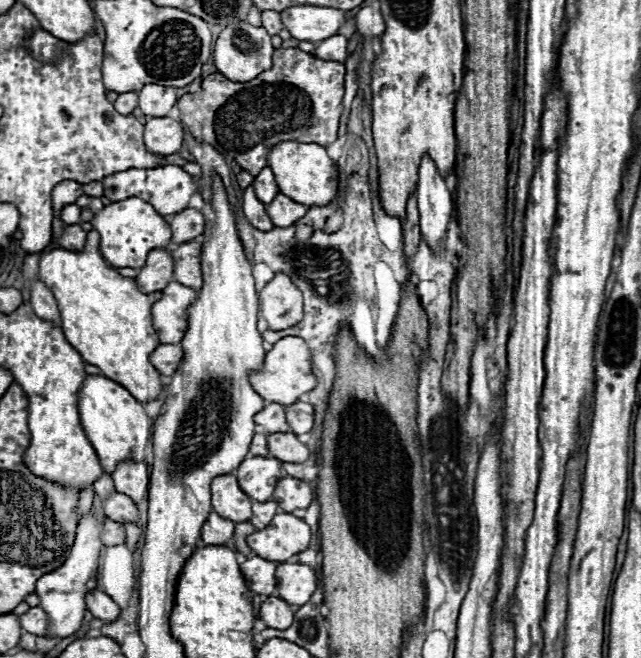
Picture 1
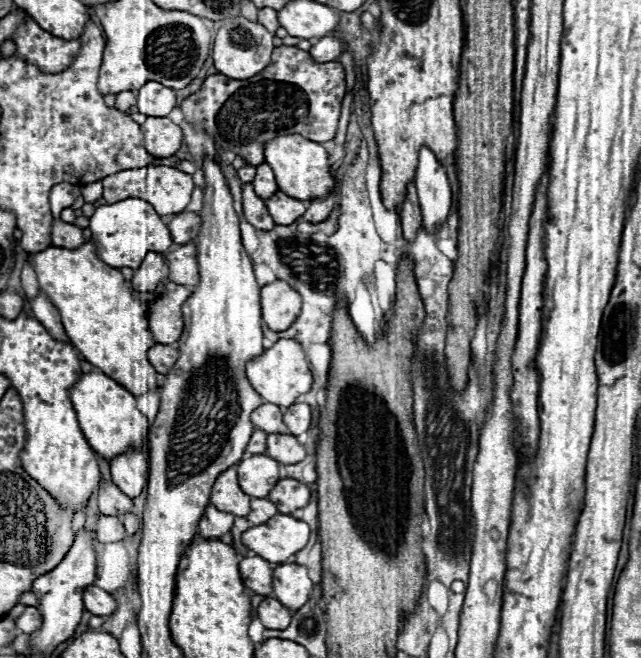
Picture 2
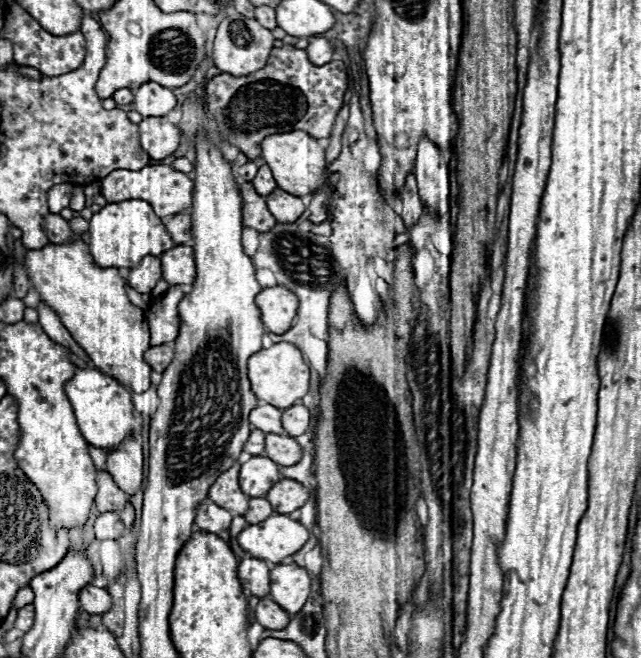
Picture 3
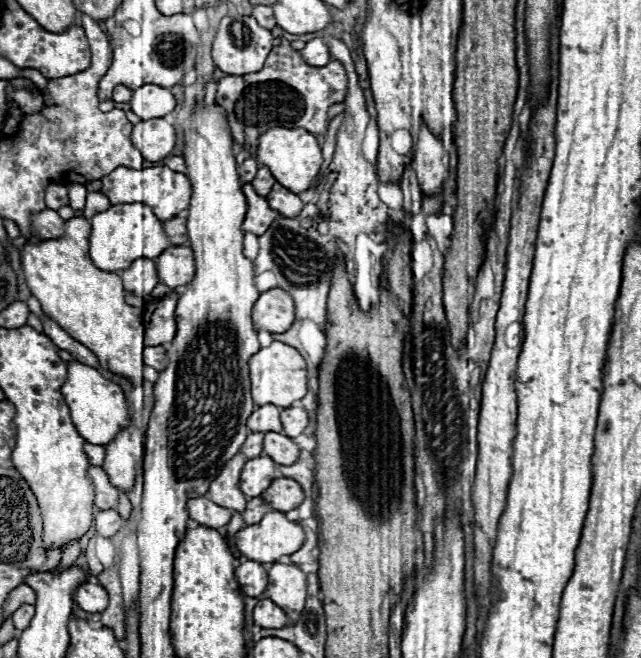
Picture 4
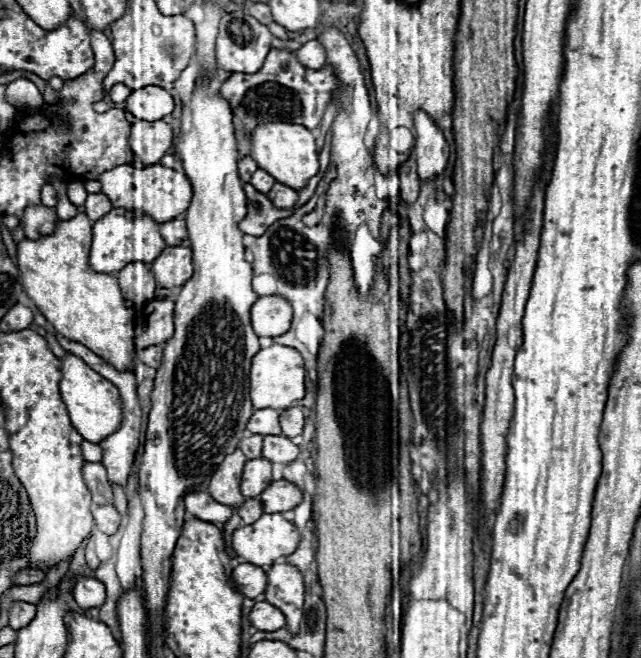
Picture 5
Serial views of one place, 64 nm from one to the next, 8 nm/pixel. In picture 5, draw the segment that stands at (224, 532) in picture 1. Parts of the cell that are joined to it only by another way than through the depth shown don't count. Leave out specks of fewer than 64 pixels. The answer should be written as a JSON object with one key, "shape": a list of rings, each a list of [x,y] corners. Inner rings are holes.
{"shape":[[[188,492],[184,502],[188,514],[200,516],[200,520],[208,520],[212,524],[224,524],[228,516],[232,516],[232,508],[216,502],[208,492]]]}

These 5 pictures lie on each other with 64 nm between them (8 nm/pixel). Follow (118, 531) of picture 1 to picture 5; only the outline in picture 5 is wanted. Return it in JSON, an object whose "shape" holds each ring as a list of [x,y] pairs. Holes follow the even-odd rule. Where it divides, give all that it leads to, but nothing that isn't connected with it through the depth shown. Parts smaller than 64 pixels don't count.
{"shape":[[[104,504],[104,506],[94,506],[92,510],[96,526],[104,532],[104,534],[112,534],[118,530],[120,526],[120,514],[112,504]]]}

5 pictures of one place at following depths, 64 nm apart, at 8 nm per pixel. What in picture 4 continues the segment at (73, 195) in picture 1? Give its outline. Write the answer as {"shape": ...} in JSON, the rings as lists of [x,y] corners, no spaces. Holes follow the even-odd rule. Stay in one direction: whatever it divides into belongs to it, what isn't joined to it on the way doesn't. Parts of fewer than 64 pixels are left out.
{"shape":[[[50,184],[46,188],[46,206],[50,210],[58,210],[60,206],[66,206],[68,204],[68,188],[66,186],[60,186],[60,184]]]}

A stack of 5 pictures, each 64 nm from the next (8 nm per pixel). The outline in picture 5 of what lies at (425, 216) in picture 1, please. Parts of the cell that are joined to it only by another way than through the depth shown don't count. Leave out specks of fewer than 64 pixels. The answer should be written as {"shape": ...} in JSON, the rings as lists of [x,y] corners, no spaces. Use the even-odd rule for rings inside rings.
{"shape":[[[416,110],[414,128],[416,128],[414,152],[418,162],[418,176],[420,180],[436,180],[436,176],[444,172],[448,162],[448,144],[444,140],[444,134],[424,110]]]}

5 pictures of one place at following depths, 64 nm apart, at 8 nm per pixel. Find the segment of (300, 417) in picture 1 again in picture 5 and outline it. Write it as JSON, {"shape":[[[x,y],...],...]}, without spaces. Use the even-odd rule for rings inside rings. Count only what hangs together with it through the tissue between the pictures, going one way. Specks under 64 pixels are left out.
{"shape":[[[286,408],[280,412],[280,426],[282,426],[282,434],[288,438],[300,436],[302,428],[304,428],[304,412],[302,408]]]}

